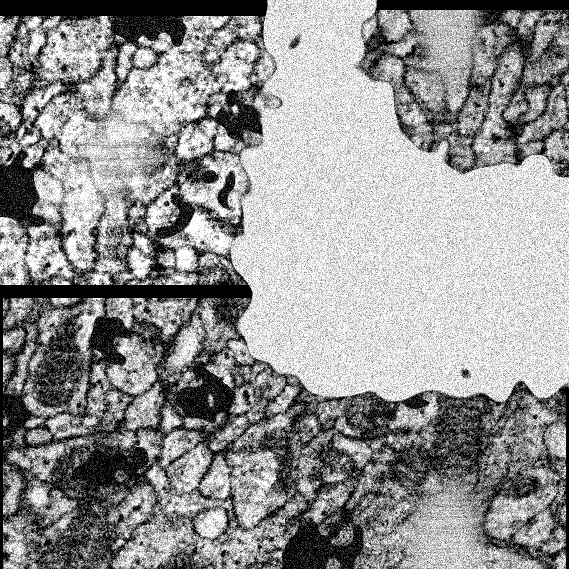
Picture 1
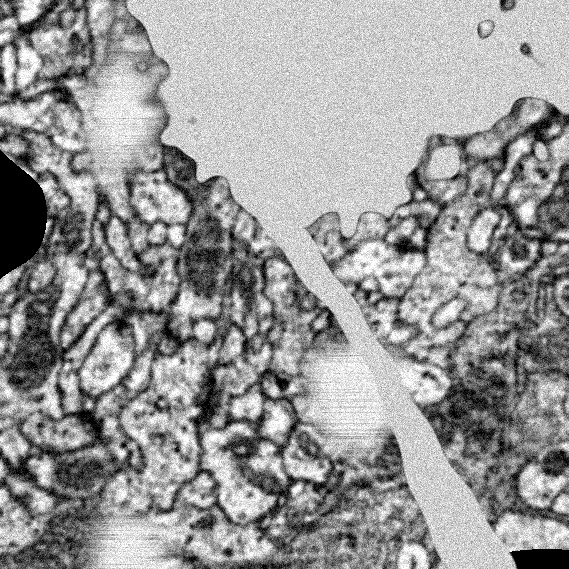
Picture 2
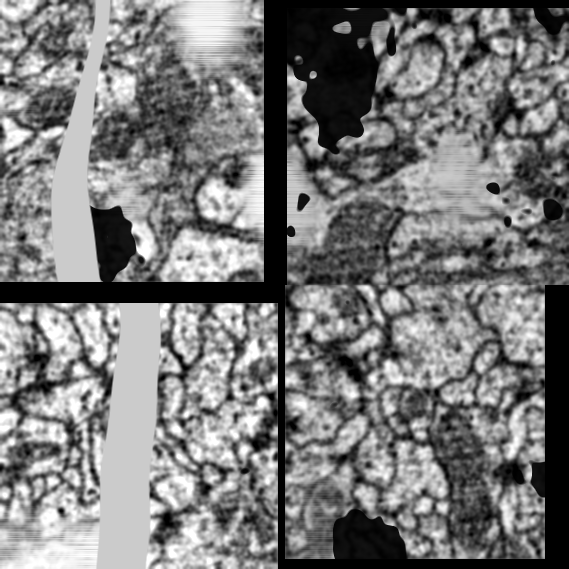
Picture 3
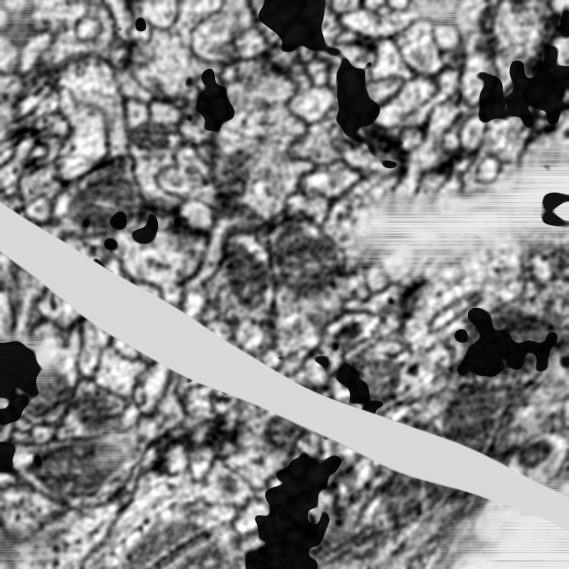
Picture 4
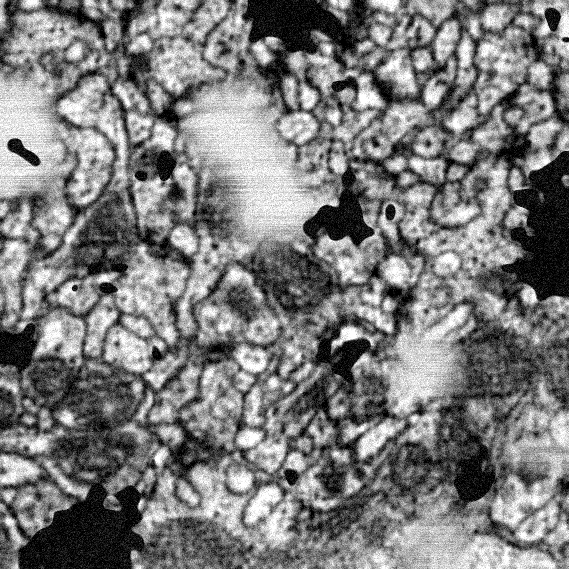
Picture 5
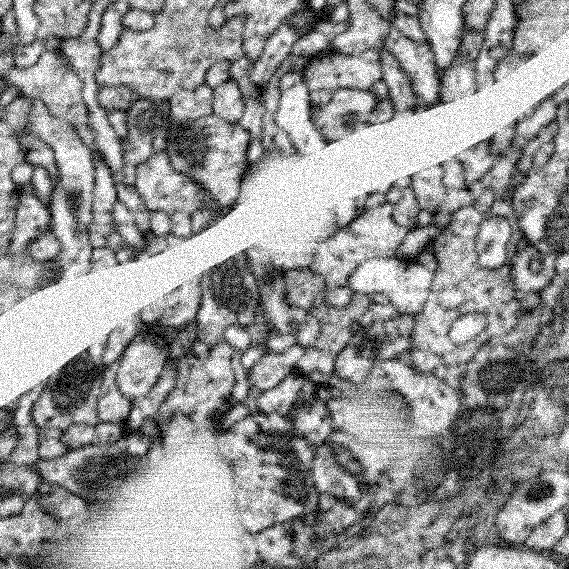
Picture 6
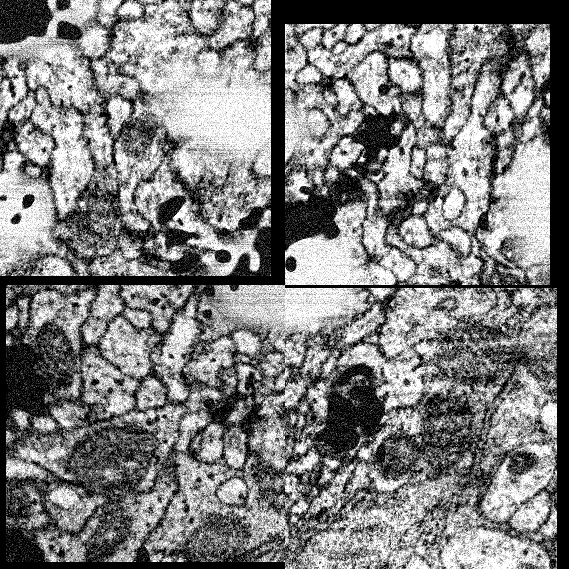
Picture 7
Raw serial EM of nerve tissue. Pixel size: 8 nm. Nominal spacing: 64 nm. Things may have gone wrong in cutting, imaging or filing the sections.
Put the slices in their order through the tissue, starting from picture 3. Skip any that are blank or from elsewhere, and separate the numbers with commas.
3, 2, 6, 1, 7, 4, 5

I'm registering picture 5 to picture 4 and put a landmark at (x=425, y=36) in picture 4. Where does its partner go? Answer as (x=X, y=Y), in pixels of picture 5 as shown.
(x=402, y=67)

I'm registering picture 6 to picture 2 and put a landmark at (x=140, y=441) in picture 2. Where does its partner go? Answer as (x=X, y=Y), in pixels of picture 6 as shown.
(x=165, y=438)

